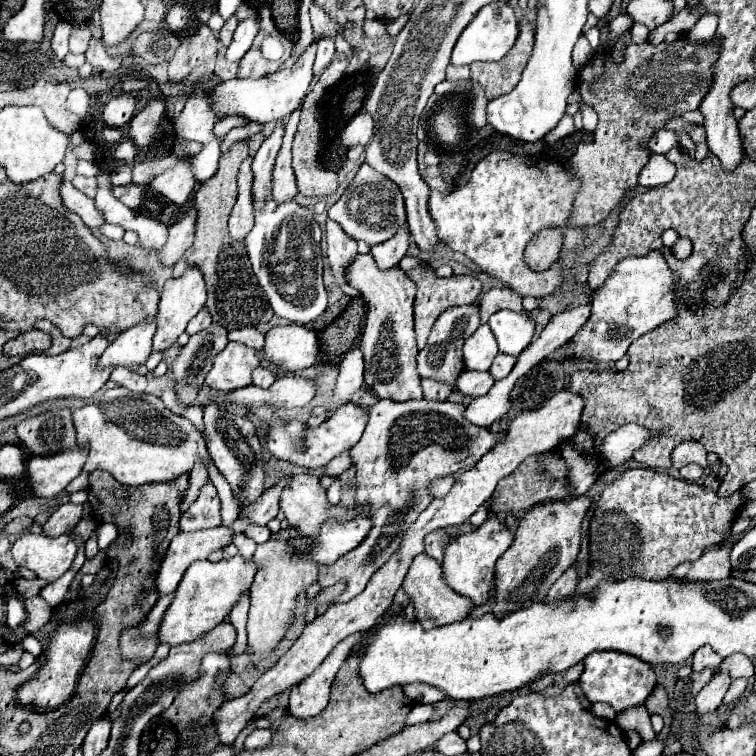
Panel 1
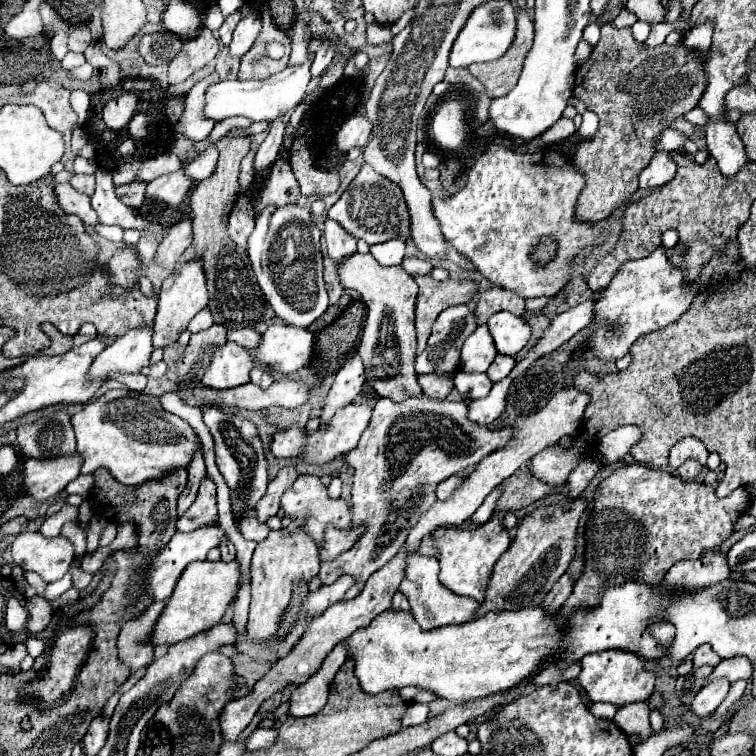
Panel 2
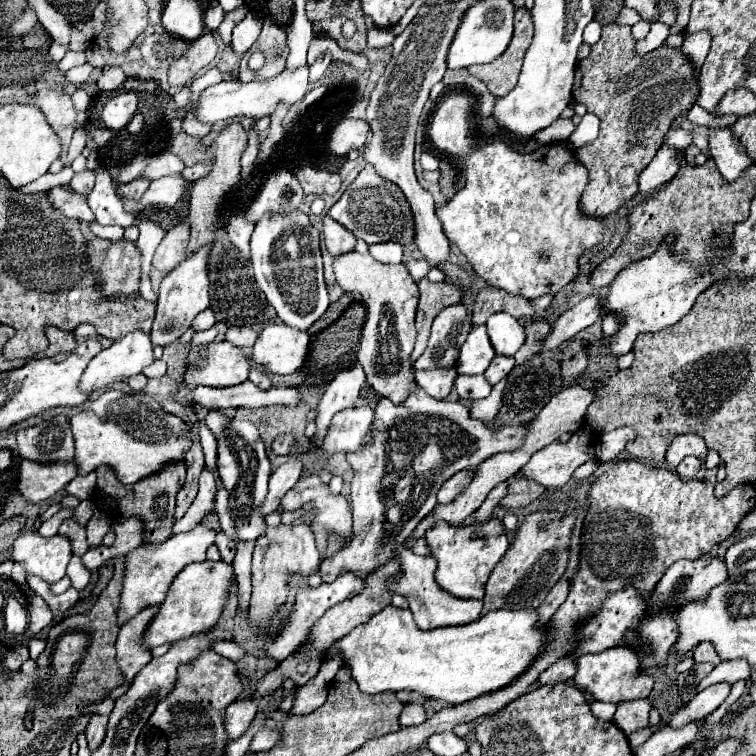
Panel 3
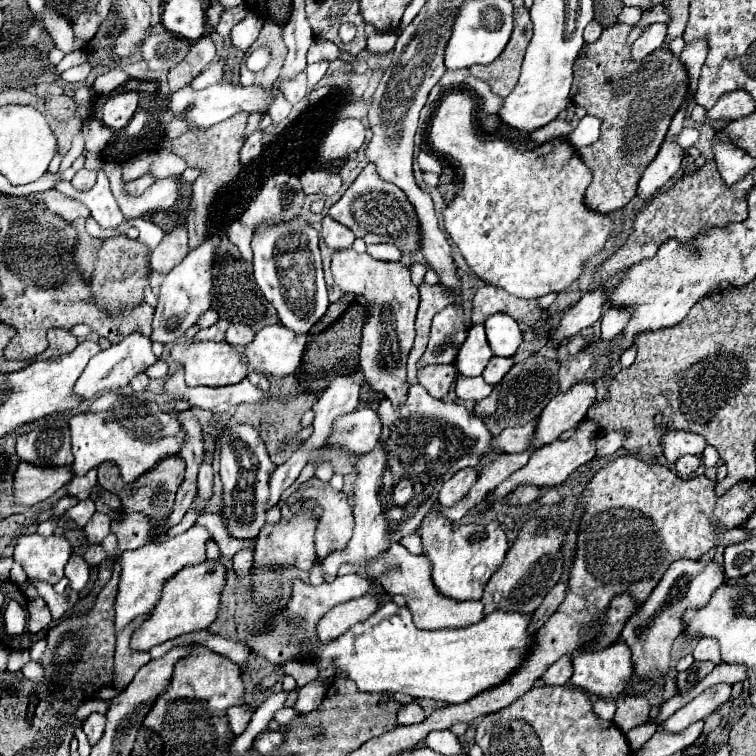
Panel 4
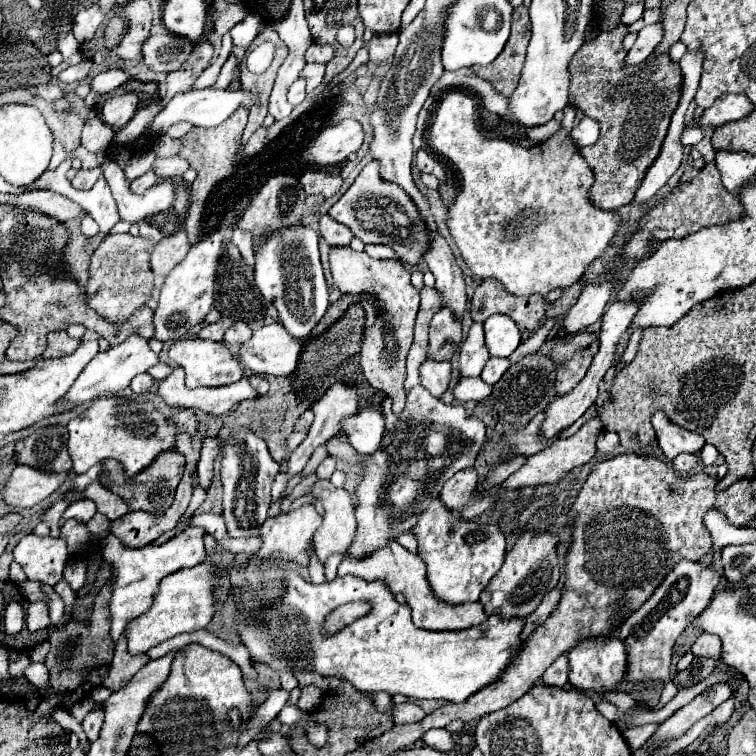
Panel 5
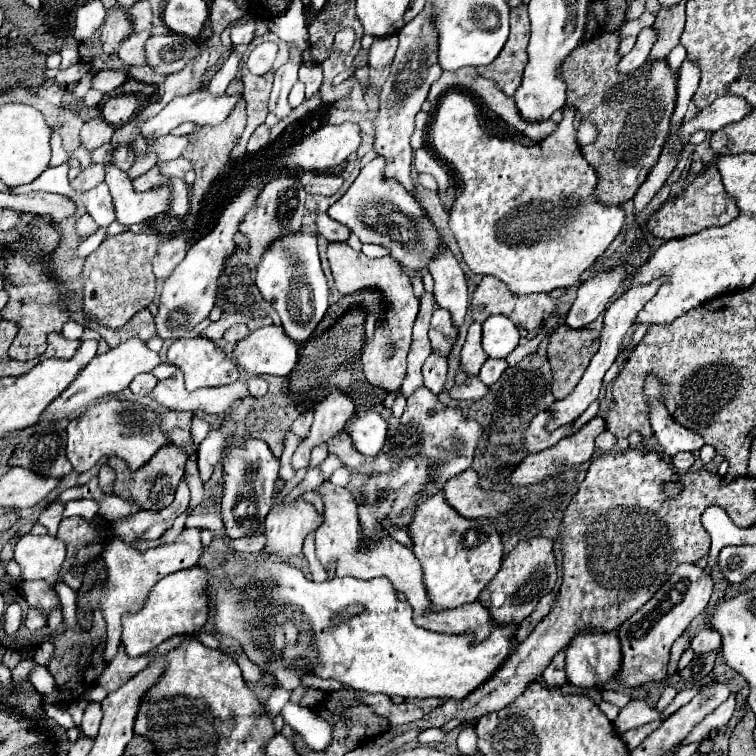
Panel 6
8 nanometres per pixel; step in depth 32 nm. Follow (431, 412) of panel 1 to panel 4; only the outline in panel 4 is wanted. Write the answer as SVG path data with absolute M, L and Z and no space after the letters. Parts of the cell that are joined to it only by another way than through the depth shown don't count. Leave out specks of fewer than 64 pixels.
M420 384L410 388L404 406L394 408L392 402L384 398L376 414L382 422L376 448L350 458L358 472L352 488L354 536L344 550L332 552L322 560L322 574L326 582L336 578L342 564L368 566L394 542L414 534L422 518L436 504L436 496L444 480L450 480L462 468L476 466L480 458L490 452L524 452L530 444L530 434L536 428L534 420L526 426L504 428L504 432L494 438L484 422L472 416L462 404L436 400L428 396Z

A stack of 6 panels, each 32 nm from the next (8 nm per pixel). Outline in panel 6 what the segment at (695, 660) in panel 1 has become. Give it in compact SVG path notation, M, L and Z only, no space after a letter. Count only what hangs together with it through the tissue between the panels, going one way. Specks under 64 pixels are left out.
M702 630L694 636L690 648L694 650L694 654L708 654L708 652L720 652L720 636L716 636L716 632L712 630Z

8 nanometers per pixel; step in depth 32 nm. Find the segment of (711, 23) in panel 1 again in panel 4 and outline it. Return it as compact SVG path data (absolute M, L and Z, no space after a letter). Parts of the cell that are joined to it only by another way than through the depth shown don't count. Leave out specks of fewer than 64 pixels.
M698 38L696 42L688 42L680 54L680 60L684 62L690 74L690 96L696 92L696 84L698 84L700 68L706 60L706 52L708 52L708 42L704 38Z

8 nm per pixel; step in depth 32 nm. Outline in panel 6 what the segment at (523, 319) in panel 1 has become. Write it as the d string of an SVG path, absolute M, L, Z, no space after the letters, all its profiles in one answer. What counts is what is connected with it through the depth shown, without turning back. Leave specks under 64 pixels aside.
M490 316L484 322L482 344L490 358L506 358L520 340L520 332L506 316Z

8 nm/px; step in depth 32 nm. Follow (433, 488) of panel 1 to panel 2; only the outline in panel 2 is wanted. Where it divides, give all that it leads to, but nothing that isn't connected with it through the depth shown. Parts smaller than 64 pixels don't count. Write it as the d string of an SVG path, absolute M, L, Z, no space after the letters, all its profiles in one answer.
M456 474L456 476L450 476L450 478L442 480L442 484L438 484L438 486L436 486L436 496L438 496L438 500L444 500L444 496L450 496L450 494L454 492L454 486L456 486L460 480L462 480L462 476L460 476L460 474Z

